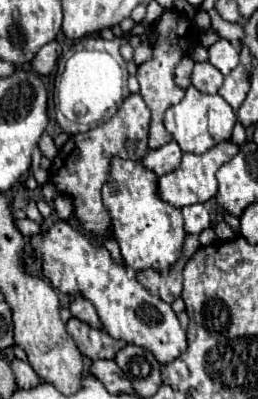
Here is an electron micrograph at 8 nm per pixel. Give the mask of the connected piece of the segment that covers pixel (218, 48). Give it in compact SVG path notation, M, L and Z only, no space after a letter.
M220 39L218 43L214 43L208 49L208 53L210 53L210 63L214 63L214 67L222 71L222 75L228 75L238 65L238 51L226 39Z

